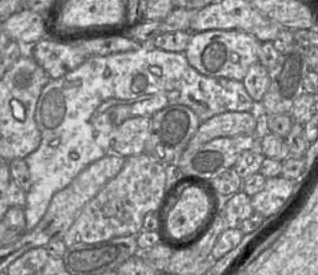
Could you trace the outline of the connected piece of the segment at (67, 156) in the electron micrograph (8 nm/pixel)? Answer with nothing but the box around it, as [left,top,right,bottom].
[24,44,257,231]

